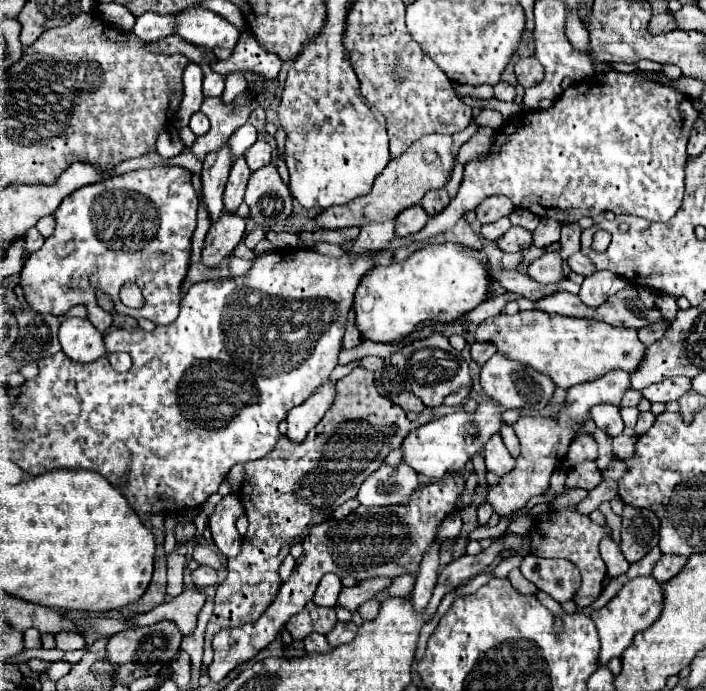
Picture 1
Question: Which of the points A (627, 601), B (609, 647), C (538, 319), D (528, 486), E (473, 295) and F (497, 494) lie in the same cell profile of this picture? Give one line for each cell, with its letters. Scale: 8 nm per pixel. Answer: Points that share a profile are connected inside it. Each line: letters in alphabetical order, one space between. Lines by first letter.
A B
C
D F
E

